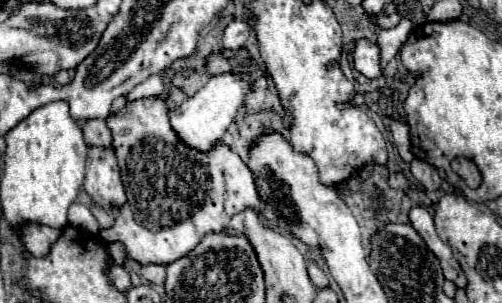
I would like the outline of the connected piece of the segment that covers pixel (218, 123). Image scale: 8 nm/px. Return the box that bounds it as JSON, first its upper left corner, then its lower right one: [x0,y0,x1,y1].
[169,74,251,152]

